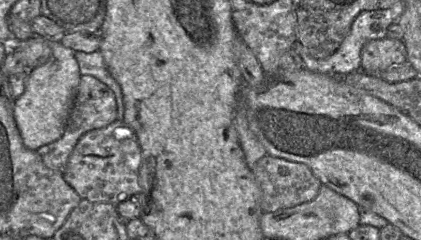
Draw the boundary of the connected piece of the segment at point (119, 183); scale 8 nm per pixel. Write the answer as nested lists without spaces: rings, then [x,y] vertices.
[[[120,120],[88,131],[75,145],[63,171],[64,180],[81,199],[118,205],[130,196],[140,195],[141,148],[132,128]]]

